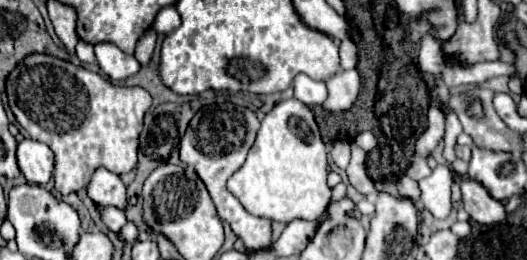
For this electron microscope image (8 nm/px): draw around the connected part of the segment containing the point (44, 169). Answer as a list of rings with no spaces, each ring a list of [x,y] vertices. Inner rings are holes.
[[[24,138],[18,144],[16,156],[18,156],[20,172],[24,174],[28,184],[44,186],[52,178],[54,154],[52,154],[52,150],[46,144],[36,142],[32,138]]]

